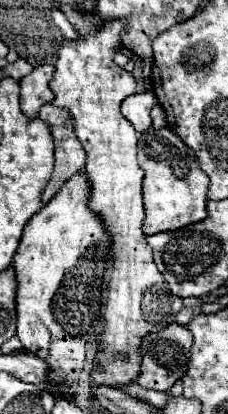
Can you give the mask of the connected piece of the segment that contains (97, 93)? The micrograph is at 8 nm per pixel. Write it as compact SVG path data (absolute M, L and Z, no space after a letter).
M116 19L116 21L102 25L94 37L80 37L78 41L64 41L60 55L58 55L54 79L50 83L50 89L54 93L52 103L56 107L68 109L72 125L74 125L74 135L86 151L84 175L90 183L88 209L94 211L102 219L102 223L106 225L106 231L110 233L110 241L112 241L110 257L114 261L114 273L108 281L108 297L106 297L106 313L104 313L106 325L104 325L104 333L100 335L98 353L94 357L96 365L92 367L92 373L90 373L90 389L92 389L90 397L94 397L94 389L98 389L98 387L120 389L120 387L136 381L136 377L140 375L140 361L142 361L142 353L140 353L142 337L146 337L148 333L158 333L158 331L166 329L166 325L176 321L178 311L184 307L182 299L172 295L162 273L154 265L152 249L146 243L144 233L142 233L142 223L144 223L142 177L144 177L144 173L136 161L138 139L136 139L134 127L120 113L120 103L128 95L134 95L138 91L138 85L130 73L126 73L122 67L118 67L114 63L114 55L116 55L116 49L122 45L120 39L122 39L124 31L126 31L126 25L120 19Z

